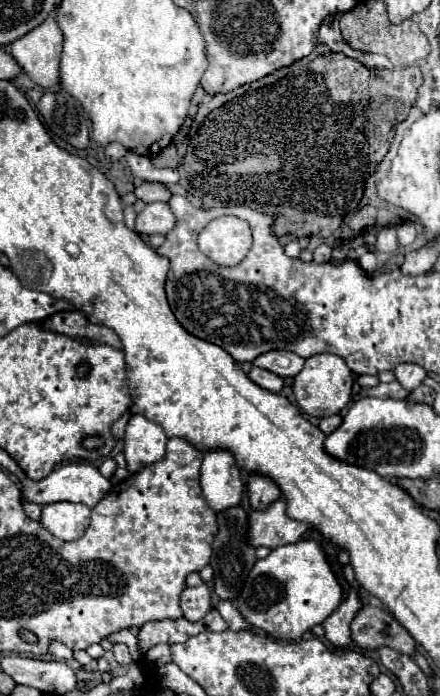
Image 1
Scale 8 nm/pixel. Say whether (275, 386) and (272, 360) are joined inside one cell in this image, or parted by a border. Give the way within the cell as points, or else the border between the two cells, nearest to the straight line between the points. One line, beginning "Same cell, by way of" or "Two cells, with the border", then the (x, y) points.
Two cells, with the border (253, 366), (261, 367), (261, 369), (267, 369), (267, 371), (272, 371), (273, 373), (276, 373), (277, 375), (280, 375), (282, 378), (284, 378)

